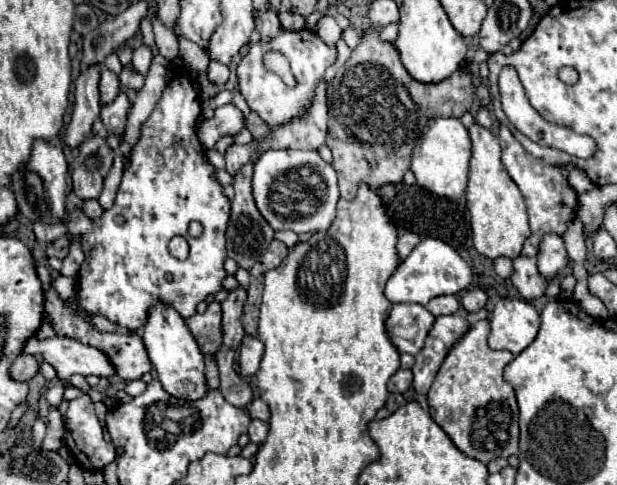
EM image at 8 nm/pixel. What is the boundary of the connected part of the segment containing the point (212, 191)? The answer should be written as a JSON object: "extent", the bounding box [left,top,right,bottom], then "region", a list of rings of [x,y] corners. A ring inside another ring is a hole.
{"extent":[67,71,231,329],"region":[[[177,71],[173,73],[171,81],[169,81],[167,87],[163,89],[163,95],[161,95],[161,99],[157,101],[157,105],[155,105],[155,109],[153,109],[153,113],[151,113],[149,119],[141,125],[141,137],[139,137],[139,141],[135,143],[135,147],[133,147],[133,151],[131,151],[131,155],[129,155],[129,165],[127,165],[127,169],[123,171],[121,187],[119,187],[119,191],[117,191],[117,199],[115,199],[113,207],[107,209],[107,211],[103,211],[103,215],[101,215],[99,219],[89,219],[89,217],[83,213],[83,209],[73,209],[73,213],[69,215],[69,221],[67,221],[67,229],[69,229],[71,237],[79,237],[81,249],[83,249],[83,253],[85,253],[85,263],[81,265],[81,269],[79,269],[79,279],[77,279],[77,287],[79,287],[79,289],[77,289],[77,299],[79,299],[79,305],[81,305],[85,311],[95,313],[95,315],[103,315],[103,317],[107,317],[109,321],[119,323],[119,325],[123,325],[123,327],[127,327],[127,329],[139,329],[139,327],[143,327],[143,325],[147,323],[147,311],[149,311],[153,305],[157,305],[157,303],[171,305],[183,319],[191,317],[191,315],[195,313],[195,307],[197,307],[199,301],[203,301],[207,295],[217,293],[217,291],[223,289],[223,281],[225,281],[225,277],[227,277],[227,273],[225,273],[225,269],[223,269],[223,263],[225,263],[225,259],[227,259],[227,251],[225,251],[225,229],[227,229],[227,221],[229,221],[229,207],[231,207],[231,203],[229,203],[229,199],[227,199],[225,193],[223,193],[221,183],[213,177],[213,175],[217,173],[217,169],[215,169],[213,165],[209,165],[209,161],[205,159],[205,151],[203,151],[205,147],[201,145],[201,141],[199,141],[199,137],[197,137],[197,125],[199,125],[199,119],[201,119],[201,101],[199,101],[197,89],[193,89],[193,85],[191,85],[193,79],[195,79],[195,73],[177,73]],[[189,221],[201,221],[201,225],[203,225],[203,229],[205,229],[201,237],[197,237],[197,239],[189,237],[189,233],[187,233]],[[175,235],[183,235],[183,237],[187,239],[187,243],[189,243],[189,257],[187,257],[185,261],[175,259],[175,257],[169,253],[169,249],[167,249],[169,241],[171,241]]]}

